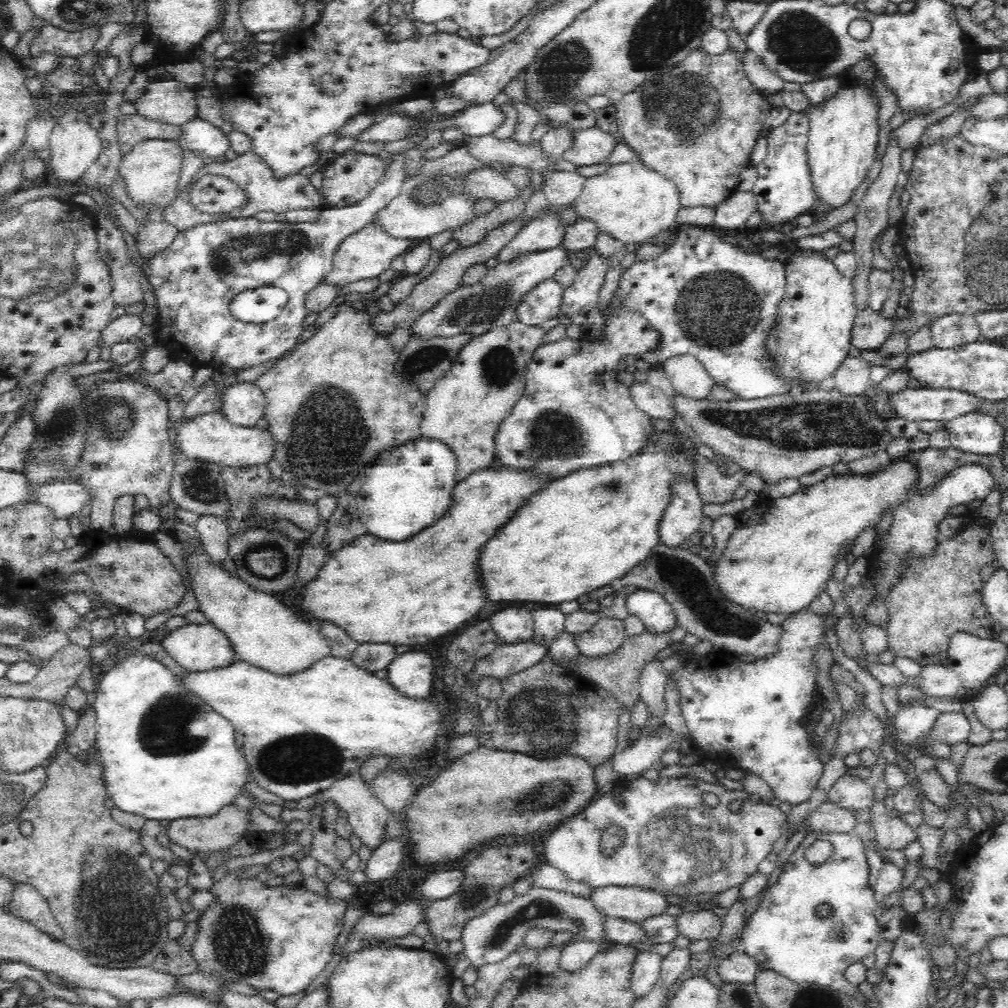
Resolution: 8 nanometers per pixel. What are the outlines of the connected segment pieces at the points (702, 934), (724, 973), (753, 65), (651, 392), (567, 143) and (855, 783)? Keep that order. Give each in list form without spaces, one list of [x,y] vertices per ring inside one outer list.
[[[702,910],[692,914],[676,917],[678,935],[685,936],[691,941],[708,939],[714,940],[722,932],[723,921],[711,910]]]
[[[735,951],[718,963],[718,976],[723,982],[751,986],[759,972],[758,962],[744,951]]]
[[[749,48],[743,53],[743,67],[751,85],[768,99],[774,94],[784,92],[784,82],[780,76],[766,68],[761,58],[756,56]]]
[[[634,381],[629,389],[630,394],[633,395],[634,404],[642,412],[649,414],[651,418],[673,420],[677,412],[672,401],[658,387],[654,387],[648,382],[638,383]]]
[[[567,127],[551,128],[546,132],[539,144],[542,153],[548,157],[554,171],[576,171],[576,164],[563,158],[564,152],[572,148],[573,131]]]
[[[844,774],[830,789],[829,802],[842,809],[858,813],[872,809],[875,795],[868,781]]]

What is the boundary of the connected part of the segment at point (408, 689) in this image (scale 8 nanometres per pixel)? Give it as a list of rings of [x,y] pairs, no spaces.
[[[405,652],[388,664],[386,681],[410,698],[423,699],[431,693],[434,668],[436,664],[430,654]]]

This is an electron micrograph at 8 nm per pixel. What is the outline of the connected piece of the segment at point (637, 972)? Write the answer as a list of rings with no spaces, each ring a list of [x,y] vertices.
[[[655,951],[637,952],[631,972],[631,987],[637,999],[645,997],[653,989],[661,975],[662,960]]]

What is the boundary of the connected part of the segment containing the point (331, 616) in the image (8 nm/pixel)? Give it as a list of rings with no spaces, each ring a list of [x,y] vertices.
[[[502,465],[498,468],[486,468],[482,470],[476,470],[468,478],[464,478],[452,489],[451,501],[449,506],[443,515],[438,518],[435,523],[431,523],[429,527],[424,530],[418,531],[418,534],[414,534],[409,539],[403,539],[402,542],[392,542],[386,539],[378,538],[374,535],[362,535],[355,538],[352,542],[347,543],[346,546],[339,547],[323,562],[323,566],[319,568],[318,575],[314,579],[310,580],[310,584],[302,590],[298,590],[298,606],[312,618],[318,618],[318,620],[324,620],[326,622],[332,622],[336,626],[340,626],[340,629],[344,630],[350,638],[358,644],[362,643],[390,643],[393,645],[398,644],[424,644],[424,642],[430,642],[438,636],[444,636],[448,632],[452,632],[454,628],[462,626],[464,622],[470,620],[472,616],[476,616],[480,612],[480,608],[484,606],[486,598],[482,598],[482,586],[478,586],[478,576],[476,576],[476,570],[474,570],[474,558],[478,558],[478,546],[482,546],[482,542],[486,542],[486,538],[490,538],[506,523],[511,515],[521,507],[523,503],[530,498],[531,494],[535,491],[545,487],[549,481],[543,480],[542,477],[538,476],[523,476],[523,473],[515,472],[509,466]]]

